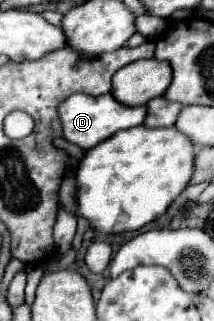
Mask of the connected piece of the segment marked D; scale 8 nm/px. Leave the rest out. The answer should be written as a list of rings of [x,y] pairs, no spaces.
[[[72,94],[58,106],[60,122],[62,122],[62,136],[66,142],[80,146],[82,150],[94,148],[102,140],[110,138],[118,130],[128,130],[134,126],[140,126],[146,116],[146,106],[124,106],[116,102],[110,94],[104,96],[88,96],[88,94]]]

